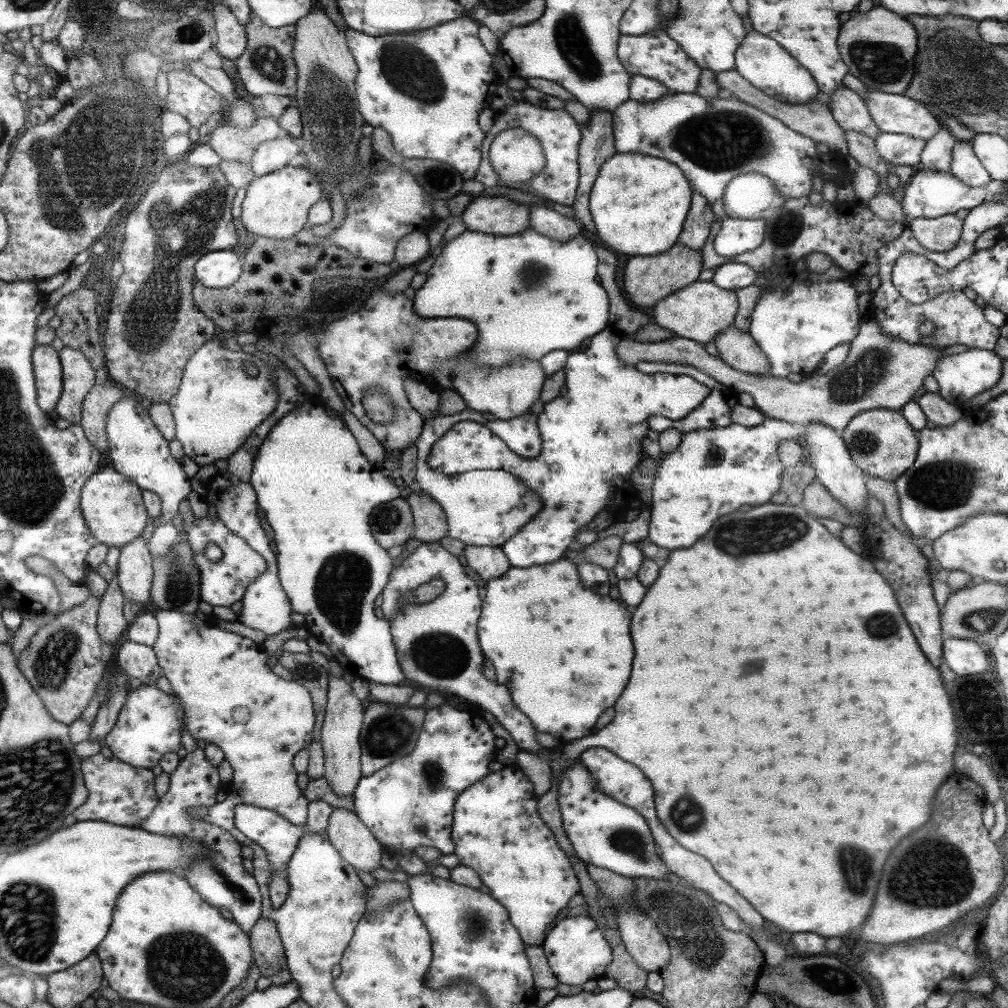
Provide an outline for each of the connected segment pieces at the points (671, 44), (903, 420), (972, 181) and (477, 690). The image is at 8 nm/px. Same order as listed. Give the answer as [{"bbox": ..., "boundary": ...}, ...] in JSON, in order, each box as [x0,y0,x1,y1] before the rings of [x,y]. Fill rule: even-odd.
[{"bbox":[618,28,701,94],"boundary":[[[662,28],[648,31],[642,36],[622,34],[619,38],[618,56],[628,73],[659,80],[662,84],[667,85],[669,94],[696,93],[701,73],[699,64],[696,64],[696,60],[688,56],[679,42],[668,36]]]},{"bbox":[842,409,918,481],"boundary":[[[892,409],[862,412],[842,431],[855,464],[868,476],[895,481],[915,465],[918,458],[918,438],[914,426],[903,414]]]},{"bbox":[950,140,991,188],"boundary":[[[960,140],[955,146],[950,172],[972,188],[986,186],[991,180],[991,173],[976,156],[974,145],[966,140]]]},{"bbox":[381,541,550,761],"boundary":[[[439,541],[421,543],[413,553],[407,554],[402,564],[396,566],[396,570],[392,572],[390,582],[383,590],[381,606],[384,617],[390,621],[390,635],[396,646],[398,664],[402,673],[412,682],[438,690],[448,690],[470,703],[480,704],[484,710],[496,716],[500,724],[498,728],[510,732],[520,750],[530,750],[541,759],[550,761],[550,752],[546,747],[542,748],[536,740],[535,725],[524,716],[523,711],[520,712],[520,708],[516,708],[508,690],[500,688],[500,684],[496,682],[486,680],[482,674],[484,658],[478,646],[476,624],[480,612],[483,612],[483,603],[478,594],[478,584],[468,578],[460,560],[454,554],[446,552]],[[434,579],[446,583],[444,592],[438,598],[428,604],[410,604],[404,609],[398,609],[402,595]]]}]

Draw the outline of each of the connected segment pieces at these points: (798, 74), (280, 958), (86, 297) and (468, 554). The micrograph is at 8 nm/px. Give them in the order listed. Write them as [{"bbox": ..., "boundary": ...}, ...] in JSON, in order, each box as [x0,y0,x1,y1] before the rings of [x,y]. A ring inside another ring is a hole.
[{"bbox":[735,30,819,104],"boundary":[[[752,30],[740,43],[735,54],[735,69],[754,88],[786,104],[806,104],[819,94],[819,85],[811,72],[808,72],[779,41],[772,40],[772,37],[764,36],[764,33],[756,30]]]},{"bbox":[250,918,291,986],"boundary":[[[261,918],[252,928],[250,936],[255,964],[263,974],[262,978],[270,979],[274,986],[282,986],[290,982],[291,974],[287,965],[285,948],[276,922]]]},{"bbox":[56,285,107,370],"boundary":[[[83,285],[79,289],[66,295],[58,304],[56,314],[62,318],[62,325],[59,328],[59,338],[67,347],[79,349],[86,354],[86,357],[93,363],[97,370],[107,365],[105,342],[102,342],[102,322],[96,312],[98,308],[98,296],[100,293],[94,289],[86,288]]]},{"bbox":[462,545,512,584],"boundary":[[[466,545],[462,555],[465,564],[480,575],[488,584],[511,570],[512,564],[501,547]]]}]

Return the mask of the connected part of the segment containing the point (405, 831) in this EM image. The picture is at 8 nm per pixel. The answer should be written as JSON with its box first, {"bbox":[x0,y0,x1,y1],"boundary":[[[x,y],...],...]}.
{"bbox":[353,706,496,855],"boundary":[[[442,706],[440,710],[428,710],[422,732],[412,753],[381,768],[371,776],[360,779],[353,795],[356,816],[378,838],[380,845],[392,854],[405,850],[414,851],[424,846],[436,848],[444,855],[454,853],[452,827],[455,804],[468,786],[482,780],[490,772],[490,762],[496,758],[496,736],[490,726],[480,716],[474,718],[472,714],[460,708]]]}

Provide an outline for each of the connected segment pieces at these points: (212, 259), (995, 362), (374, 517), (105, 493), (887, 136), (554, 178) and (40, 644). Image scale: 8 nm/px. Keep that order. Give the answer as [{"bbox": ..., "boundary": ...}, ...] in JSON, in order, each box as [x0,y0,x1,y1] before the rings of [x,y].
[{"bbox":[196,250,243,289],"boundary":[[[230,250],[208,252],[196,263],[196,280],[208,289],[228,288],[239,282],[242,266],[243,260]]]},{"bbox":[934,348,1003,407],"boundary":[[[969,348],[961,354],[954,354],[940,360],[935,368],[934,377],[940,385],[939,396],[950,404],[960,407],[963,402],[980,396],[996,386],[1003,378],[1003,358],[990,349]]]},{"bbox":[371,499,415,548],"boundary":[[[405,499],[379,505],[371,514],[371,528],[383,548],[403,545],[414,534],[415,518]]]},{"bbox":[83,467,148,548],"boundary":[[[110,467],[92,476],[83,492],[84,516],[98,540],[109,547],[124,548],[140,538],[146,528],[148,514],[144,508],[143,489],[118,469]]]},{"bbox":[876,133,927,168],"boundary":[[[880,133],[876,139],[876,150],[885,162],[893,165],[916,168],[922,162],[923,150],[927,140],[904,134]]]},{"bbox":[473,101,581,206],"boundary":[[[520,101],[506,107],[506,109],[502,109],[502,113],[496,116],[494,126],[488,130],[487,139],[484,140],[484,148],[482,150],[483,160],[480,163],[478,174],[473,179],[488,188],[500,184],[500,175],[492,169],[489,161],[489,152],[486,152],[486,148],[491,147],[492,141],[498,133],[509,129],[524,129],[532,136],[538,137],[547,156],[547,166],[544,167],[544,171],[540,172],[540,175],[536,175],[536,178],[530,179],[526,183],[520,183],[518,189],[534,196],[546,198],[546,200],[554,203],[572,206],[575,203],[579,188],[578,164],[581,128],[576,125],[575,117],[571,113],[566,112],[564,107],[548,110],[532,106],[532,104],[525,101]]]},{"bbox":[19,595,116,725],"boundary":[[[91,595],[80,606],[58,615],[40,629],[19,658],[24,675],[32,681],[36,692],[43,696],[56,720],[64,724],[73,725],[82,718],[92,699],[96,698],[100,682],[106,677],[106,670],[116,656],[114,645],[106,643],[100,635],[102,600],[103,597]]]}]

